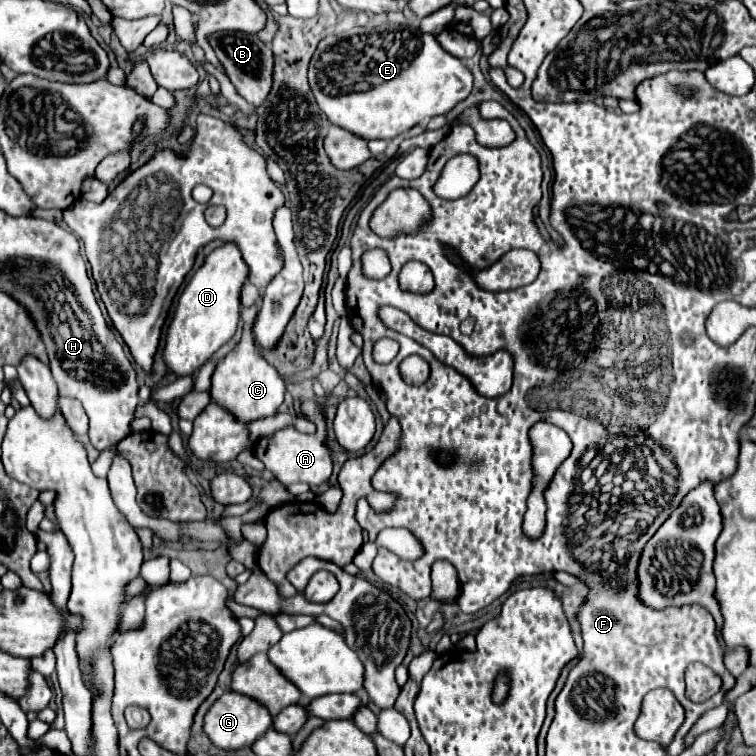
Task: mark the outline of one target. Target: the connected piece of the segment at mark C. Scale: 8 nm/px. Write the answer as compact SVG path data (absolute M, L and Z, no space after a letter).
M256 302L254 306L250 308L244 308L242 310L242 318L244 318L244 334L242 334L242 340L238 342L238 345L232 352L228 352L222 362L216 366L214 370L214 376L212 376L212 388L210 388L210 396L212 400L218 404L218 406L224 406L238 422L244 422L244 424L250 424L254 420L260 420L260 418L266 418L266 416L272 416L276 414L278 406L282 404L284 400L284 392L286 392L286 386L284 386L284 380L278 376L278 372L260 356L260 352L256 350L254 346L254 340L252 340L252 322L254 322L254 316L258 312L258 306L260 302Z

